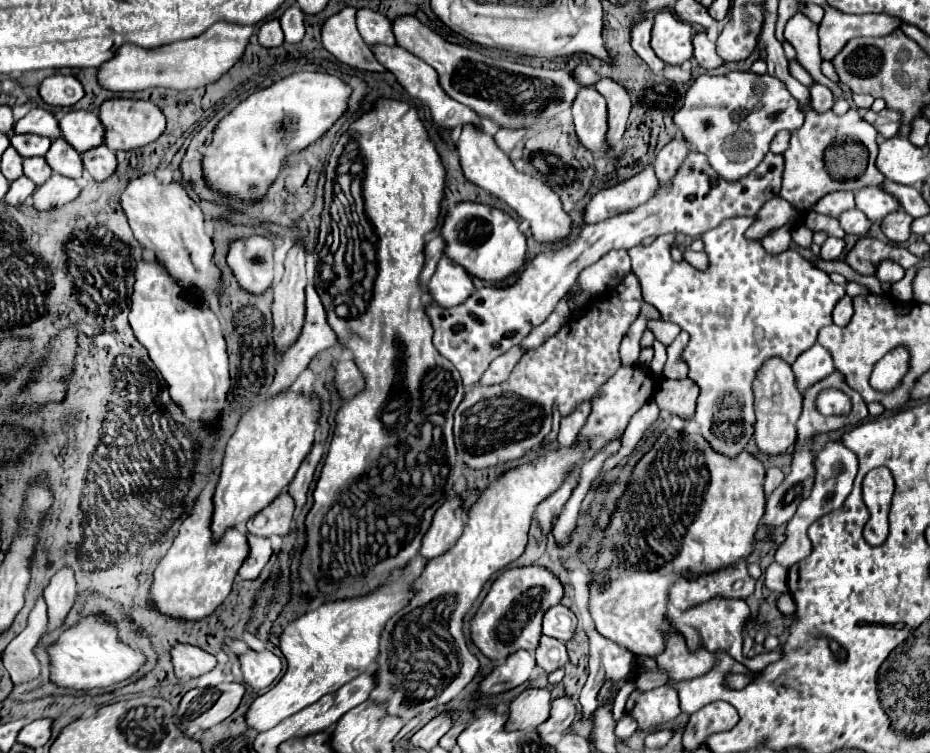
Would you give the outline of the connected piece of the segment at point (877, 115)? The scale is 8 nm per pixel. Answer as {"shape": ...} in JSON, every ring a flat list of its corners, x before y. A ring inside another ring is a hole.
{"shape":[[889,108,881,110,881,112,873,112,873,110,867,110,863,114,863,118,873,124,877,128,877,132,885,138,893,138,899,134,899,128,901,128,901,114,899,112,893,112]]}

